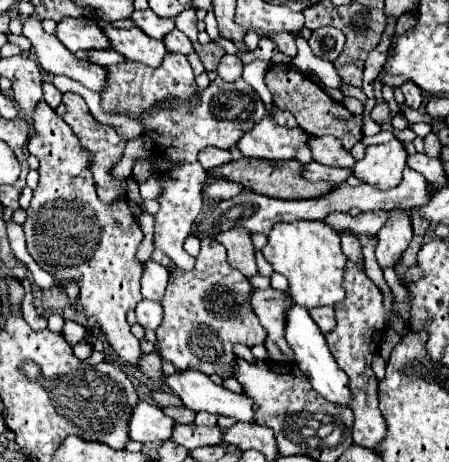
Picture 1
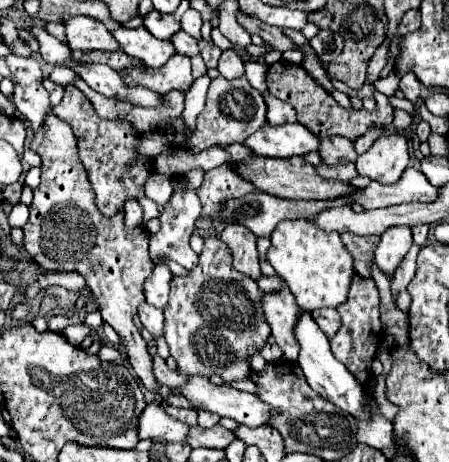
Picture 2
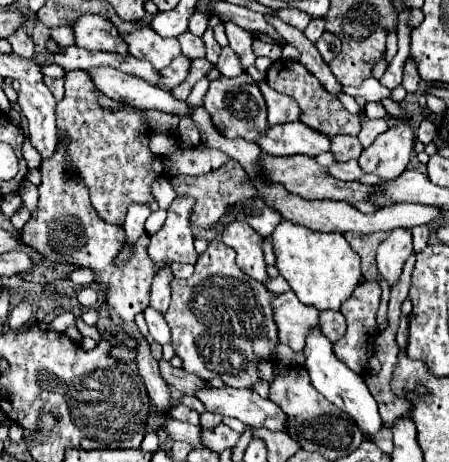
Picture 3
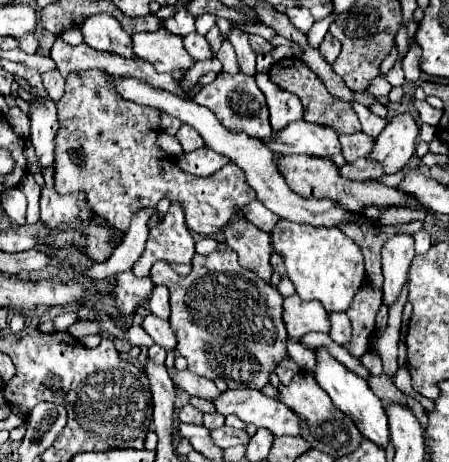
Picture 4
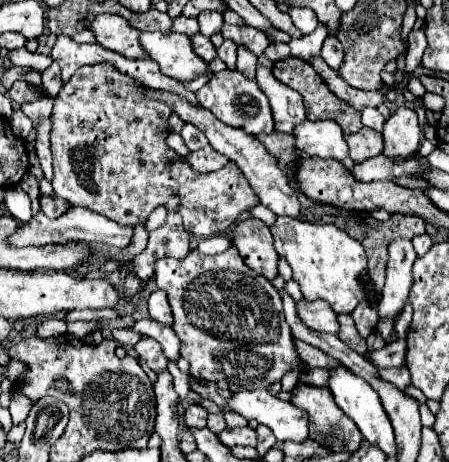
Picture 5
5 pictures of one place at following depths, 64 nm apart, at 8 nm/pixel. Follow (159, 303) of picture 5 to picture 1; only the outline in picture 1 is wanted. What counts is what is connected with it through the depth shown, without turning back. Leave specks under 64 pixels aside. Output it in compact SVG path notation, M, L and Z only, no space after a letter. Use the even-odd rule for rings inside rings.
M152 258L144 262L144 276L142 276L142 296L148 300L160 302L164 296L164 288L168 286L168 268L160 266Z

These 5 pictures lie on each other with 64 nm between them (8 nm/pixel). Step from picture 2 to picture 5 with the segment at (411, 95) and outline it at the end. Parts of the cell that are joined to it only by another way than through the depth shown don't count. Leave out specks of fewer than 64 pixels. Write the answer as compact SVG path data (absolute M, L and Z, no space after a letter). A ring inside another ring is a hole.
M416 20L410 36L408 36L408 52L406 52L406 72L414 74L414 70L418 68L424 48L426 48L426 40L424 40L424 24L422 20Z

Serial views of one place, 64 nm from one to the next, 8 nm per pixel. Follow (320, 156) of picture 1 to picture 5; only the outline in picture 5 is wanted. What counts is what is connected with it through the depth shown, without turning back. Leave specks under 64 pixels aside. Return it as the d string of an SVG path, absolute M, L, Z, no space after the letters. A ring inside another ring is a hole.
M362 128L360 132L356 134L350 134L350 136L344 136L346 144L348 144L348 154L354 162L360 162L360 160L366 160L366 158L372 158L372 156L378 156L380 154L380 146L382 146L382 134L378 132L372 132L370 128Z

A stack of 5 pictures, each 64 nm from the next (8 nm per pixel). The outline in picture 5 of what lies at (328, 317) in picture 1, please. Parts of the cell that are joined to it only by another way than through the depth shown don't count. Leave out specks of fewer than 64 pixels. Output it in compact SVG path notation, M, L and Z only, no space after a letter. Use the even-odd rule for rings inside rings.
M338 314L338 324L340 324L340 332L338 338L348 344L352 350L356 350L358 354L366 354L366 342L360 338L360 334L356 332L354 320L350 314Z

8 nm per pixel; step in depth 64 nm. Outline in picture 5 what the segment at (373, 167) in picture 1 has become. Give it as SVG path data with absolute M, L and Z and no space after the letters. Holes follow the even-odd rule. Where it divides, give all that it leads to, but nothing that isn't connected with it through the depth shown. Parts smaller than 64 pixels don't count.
M398 108L386 120L382 136L384 136L382 148L384 156L410 158L412 154L416 154L422 140L422 128L418 124L416 112L412 108Z

